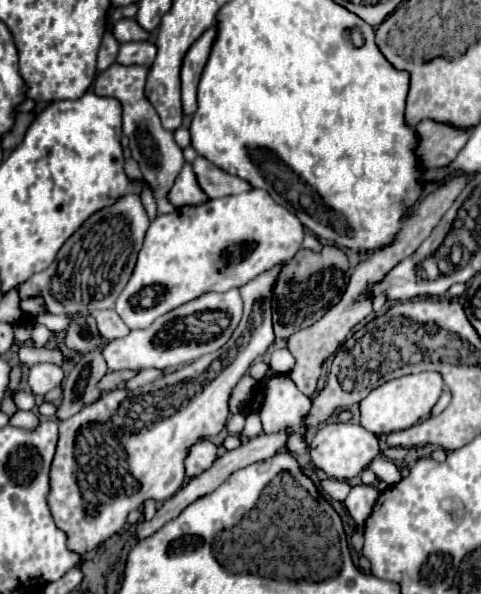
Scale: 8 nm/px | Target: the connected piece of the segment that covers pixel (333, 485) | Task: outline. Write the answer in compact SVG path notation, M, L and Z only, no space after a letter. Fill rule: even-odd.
M322 479L320 487L336 501L344 501L348 491L350 491L350 485L346 481L338 481L338 479Z

